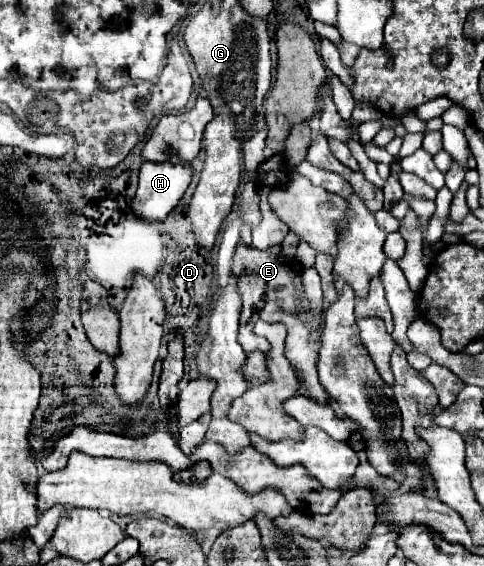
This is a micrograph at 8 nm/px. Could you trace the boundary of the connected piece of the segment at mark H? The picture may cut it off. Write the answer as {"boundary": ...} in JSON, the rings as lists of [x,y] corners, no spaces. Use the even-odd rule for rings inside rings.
{"boundary":[[[142,163],[140,167],[140,183],[138,183],[138,191],[132,199],[132,209],[138,217],[148,219],[148,221],[162,221],[166,219],[166,215],[178,205],[178,201],[182,199],[184,191],[188,189],[192,181],[192,165],[190,163]]]}

